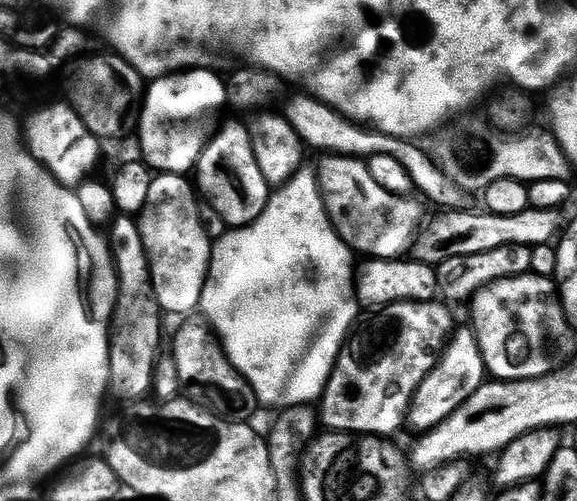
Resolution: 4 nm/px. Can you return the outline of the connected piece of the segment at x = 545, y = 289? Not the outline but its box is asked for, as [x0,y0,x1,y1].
[471,272,555,382]

